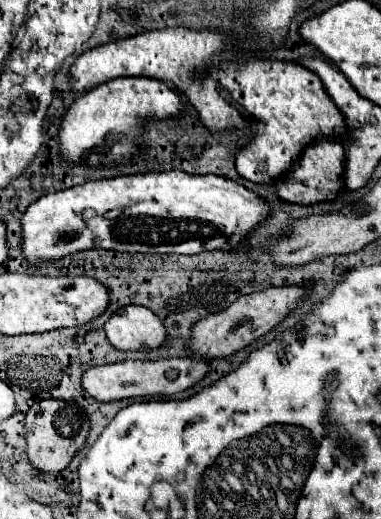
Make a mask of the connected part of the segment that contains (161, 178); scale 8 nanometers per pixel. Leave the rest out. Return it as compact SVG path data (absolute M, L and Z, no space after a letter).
M162 171L144 175L122 175L114 179L88 181L32 203L22 215L22 255L30 265L58 261L84 249L110 249L128 253L186 253L204 249L232 249L248 231L256 229L268 215L268 205L244 185L220 175L190 175L184 171Z

